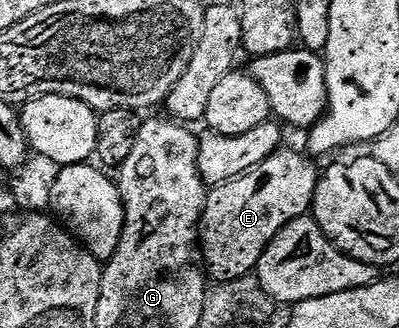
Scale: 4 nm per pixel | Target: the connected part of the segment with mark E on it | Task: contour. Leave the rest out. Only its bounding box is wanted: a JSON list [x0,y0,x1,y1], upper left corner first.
[200,149,320,283]

